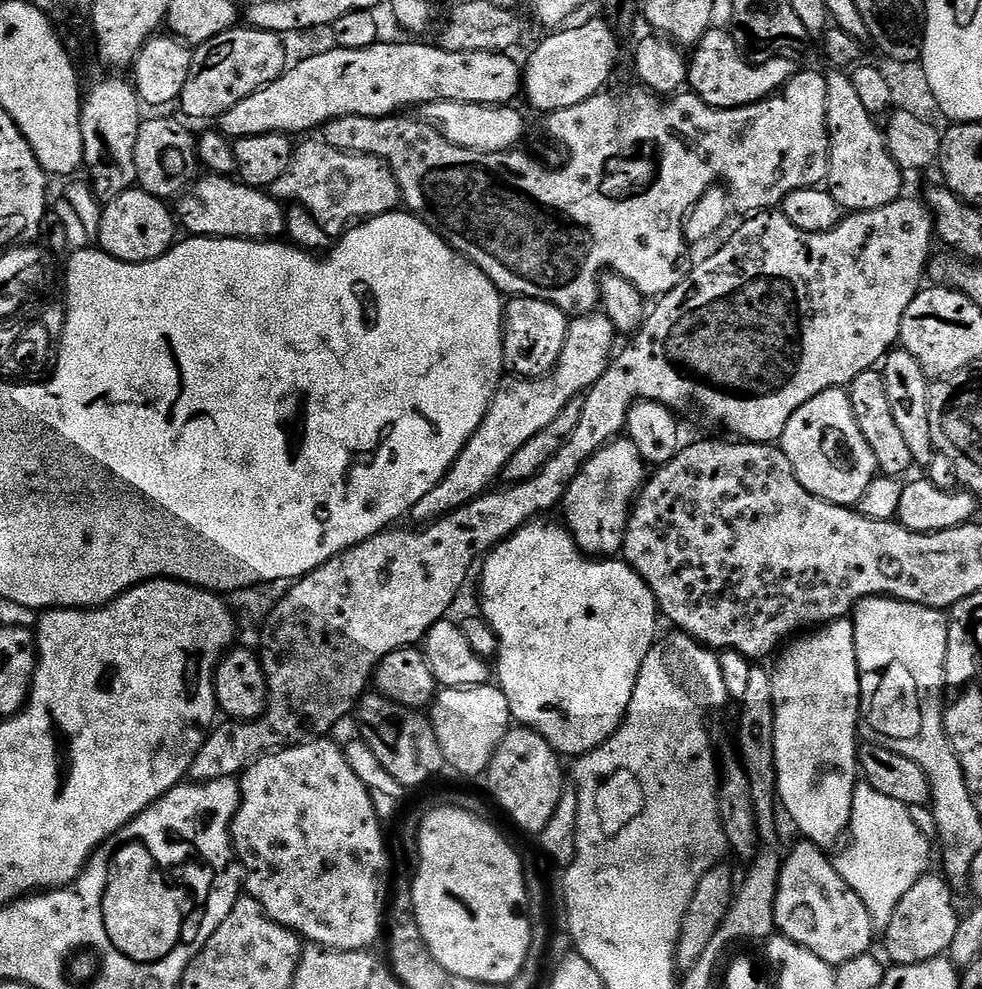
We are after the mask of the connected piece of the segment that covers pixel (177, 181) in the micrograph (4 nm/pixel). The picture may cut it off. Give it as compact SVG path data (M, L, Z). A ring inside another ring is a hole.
M145 119L138 130L138 142L134 146L134 166L136 182L145 192L161 198L179 197L188 191L197 179L198 140L187 128L187 123L179 124L176 120Z

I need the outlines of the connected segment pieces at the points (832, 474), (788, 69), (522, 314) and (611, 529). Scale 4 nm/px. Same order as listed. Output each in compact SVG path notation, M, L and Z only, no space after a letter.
M844 388L826 390L799 408L794 418L786 422L782 447L798 482L806 486L811 496L832 504L859 505L866 486L878 475L874 450L870 450L866 438L862 438L862 430L858 430L852 403Z
M719 26L709 28L691 52L687 87L697 100L706 102L711 108L741 108L775 97L798 71L798 65L792 61L795 59L788 56L774 56L763 62L753 62L736 44L731 31L724 29L723 32Z
M525 296L511 297L504 306L504 367L511 375L535 378L546 376L558 362L568 337L569 313L550 302Z
M617 438L598 450L578 470L564 495L563 523L572 533L581 552L593 558L616 558L623 553L632 506L646 483L646 465L638 446L627 438Z

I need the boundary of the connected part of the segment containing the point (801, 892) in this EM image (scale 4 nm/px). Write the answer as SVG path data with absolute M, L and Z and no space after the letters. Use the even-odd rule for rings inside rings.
M801 839L789 850L788 856L783 857L780 865L780 881L778 882L778 894L776 895L776 926L779 935L798 942L810 954L818 954L822 962L830 965L838 965L842 962L850 962L850 958L858 958L862 954L872 952L872 919L858 894L842 878L839 867L828 861L829 853L811 840Z

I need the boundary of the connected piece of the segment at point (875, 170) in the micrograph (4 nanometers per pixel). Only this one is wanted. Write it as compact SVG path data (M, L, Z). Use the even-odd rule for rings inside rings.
M832 70L827 73L826 86L826 126L828 127L828 179L826 190L838 202L838 206L848 214L878 210L890 202L901 199L905 177L894 158L888 153L888 144L884 140L884 132L876 125L877 117L860 101L854 91L851 75L844 70Z

